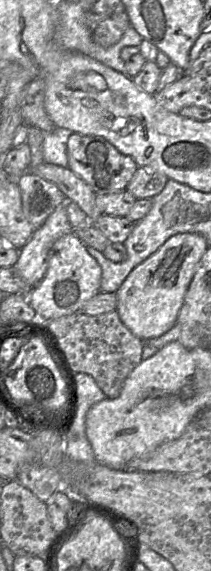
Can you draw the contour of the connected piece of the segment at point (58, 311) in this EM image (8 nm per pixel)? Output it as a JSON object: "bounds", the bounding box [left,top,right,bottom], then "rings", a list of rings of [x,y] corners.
{"bounds":[16,232,102,321],"rings":[[[73,232],[57,239],[51,247],[43,279],[31,291],[16,293],[25,295],[43,320],[50,321],[79,312],[89,299],[100,292],[102,269],[87,252],[86,246]]]}

